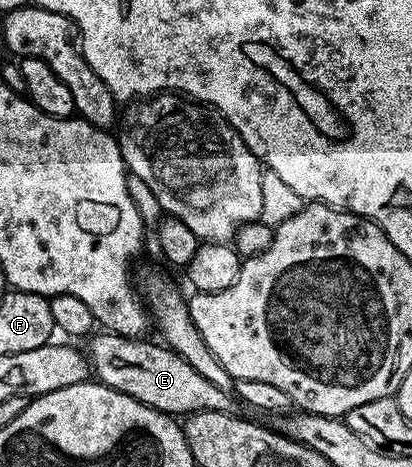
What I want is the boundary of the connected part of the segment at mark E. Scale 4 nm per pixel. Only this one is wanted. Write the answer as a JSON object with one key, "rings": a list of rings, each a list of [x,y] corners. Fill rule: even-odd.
{"rings":[[[100,334],[104,335],[91,336],[92,344],[86,347],[86,354],[95,378],[105,387],[113,387],[147,407],[173,417],[187,417],[198,411],[233,410],[233,396],[228,396],[221,384],[202,377],[198,369],[191,367],[182,356],[175,355],[167,345],[161,345],[159,342],[147,343],[147,338],[144,337]]]}

